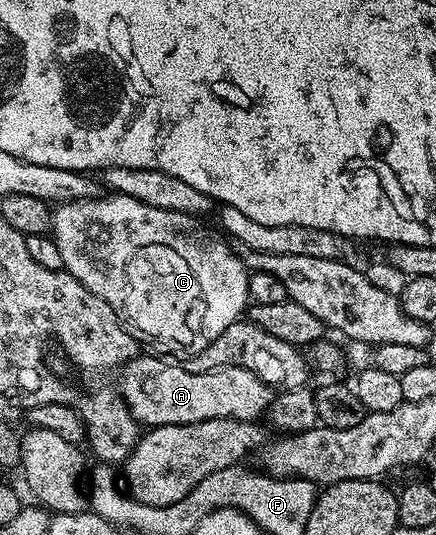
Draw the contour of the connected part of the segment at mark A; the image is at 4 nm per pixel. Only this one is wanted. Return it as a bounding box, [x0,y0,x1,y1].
[119,353,273,428]

